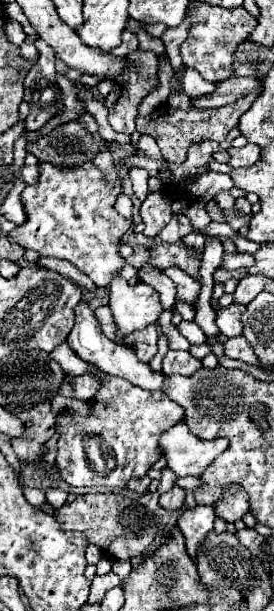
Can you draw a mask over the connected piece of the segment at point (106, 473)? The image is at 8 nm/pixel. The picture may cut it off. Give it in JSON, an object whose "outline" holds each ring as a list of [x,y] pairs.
{"outline":[[[108,377],[102,381],[102,387],[98,389],[96,397],[92,399],[92,417],[80,417],[72,409],[64,409],[58,417],[58,429],[60,429],[60,441],[58,441],[58,453],[56,463],[62,479],[72,487],[120,487],[124,489],[130,479],[140,479],[144,473],[162,457],[158,449],[158,439],[164,431],[168,431],[176,421],[182,419],[184,409],[176,405],[166,393],[162,391],[146,391],[140,389],[120,377]]]}

